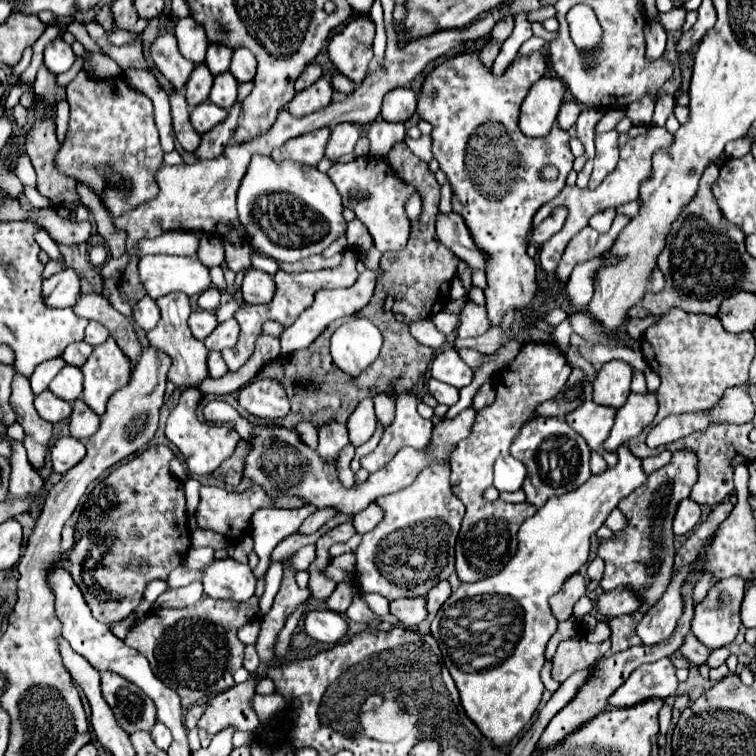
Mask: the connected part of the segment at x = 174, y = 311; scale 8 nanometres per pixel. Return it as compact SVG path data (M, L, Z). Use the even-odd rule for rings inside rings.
M172 293L166 297L160 297L158 301L162 319L158 323L158 327L154 327L152 331L148 331L148 341L152 347L156 347L158 351L164 351L170 359L172 359L172 367L168 371L168 379L176 385L176 387L198 387L206 377L208 377L208 349L204 347L202 341L198 341L190 327L188 327L188 317L192 313L190 309L190 299L186 295L180 293Z

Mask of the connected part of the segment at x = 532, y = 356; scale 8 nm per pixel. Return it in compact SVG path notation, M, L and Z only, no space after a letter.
M552 343L522 345L518 357L500 371L496 385L496 399L492 405L480 409L472 423L470 435L462 439L450 455L452 475L450 485L454 495L466 505L466 515L456 543L456 575L462 583L474 583L500 573L508 559L516 555L518 529L522 521L536 513L532 503L504 503L486 501L484 491L492 485L492 465L498 457L506 457L508 449L520 431L520 427L530 419L536 405L552 399L560 393L572 367L568 365L564 353Z

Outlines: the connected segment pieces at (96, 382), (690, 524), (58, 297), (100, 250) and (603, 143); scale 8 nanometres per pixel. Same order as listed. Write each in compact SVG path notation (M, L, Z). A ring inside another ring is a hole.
M108 337L102 345L96 345L88 361L82 365L84 373L84 401L96 413L106 411L110 395L125 386L132 374L129 358Z
M684 499L674 515L674 535L686 535L700 523L702 509L692 499Z
M64 269L42 283L42 299L46 307L72 307L80 293L80 279L72 269Z
M94 245L94 247L90 249L90 257L92 257L92 265L94 265L94 267L100 267L100 265L108 259L106 247L104 247L104 245Z
M608 131L596 135L596 157L594 157L594 171L590 177L588 187L596 189L600 181L616 167L618 163L618 131Z

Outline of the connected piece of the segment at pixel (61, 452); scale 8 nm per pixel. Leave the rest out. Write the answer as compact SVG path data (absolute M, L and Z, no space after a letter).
M68 435L68 437L60 437L56 443L54 443L54 449L52 449L52 465L54 465L54 471L56 473L66 473L68 469L72 469L76 463L80 463L86 455L86 445L76 437Z

